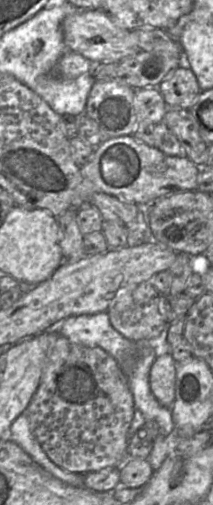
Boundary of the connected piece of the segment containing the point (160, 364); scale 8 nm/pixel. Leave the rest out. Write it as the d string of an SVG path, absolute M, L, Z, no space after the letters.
M159 351L149 376L150 389L164 407L171 407L175 399L177 363L169 351Z

